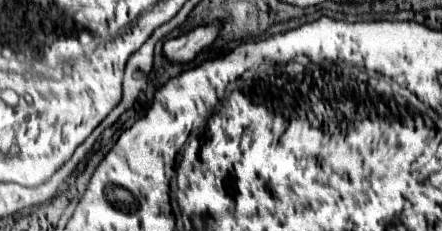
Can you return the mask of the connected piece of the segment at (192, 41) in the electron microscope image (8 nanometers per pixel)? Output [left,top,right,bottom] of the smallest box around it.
[164,22,222,62]

